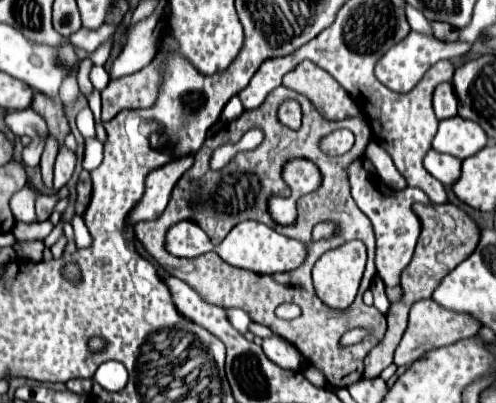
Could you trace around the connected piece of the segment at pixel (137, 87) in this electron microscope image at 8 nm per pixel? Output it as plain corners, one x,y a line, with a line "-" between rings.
160,59
152,61
148,67
114,79
102,91
102,121
112,119
124,109
144,109
156,101
160,83

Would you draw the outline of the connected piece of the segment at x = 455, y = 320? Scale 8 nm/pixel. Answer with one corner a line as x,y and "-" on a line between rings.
424,299
412,305
410,309
410,319
408,319
408,329
396,349
396,357
394,363
396,365
408,365
416,359
420,359
424,353
436,349
436,347
444,347
444,345
452,345
460,339
468,339
474,337
478,333
480,325
474,319
468,319
468,315
456,315
454,311
444,311
440,305
432,303
432,299

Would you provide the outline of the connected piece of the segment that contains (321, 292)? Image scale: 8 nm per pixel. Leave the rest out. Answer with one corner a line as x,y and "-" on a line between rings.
348,241
332,251
326,251
314,265
312,269
312,279
314,279
314,289
316,295
332,309
346,309
352,305
356,291
359,289
360,273
364,265
364,256
367,251
364,243
360,241

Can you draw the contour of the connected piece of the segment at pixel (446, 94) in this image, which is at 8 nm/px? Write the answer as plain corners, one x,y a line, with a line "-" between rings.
440,83
440,85
434,89
432,107
434,107
434,113
436,113
436,117
438,117
440,121
456,115
458,99
456,99
454,89
452,89
450,83

